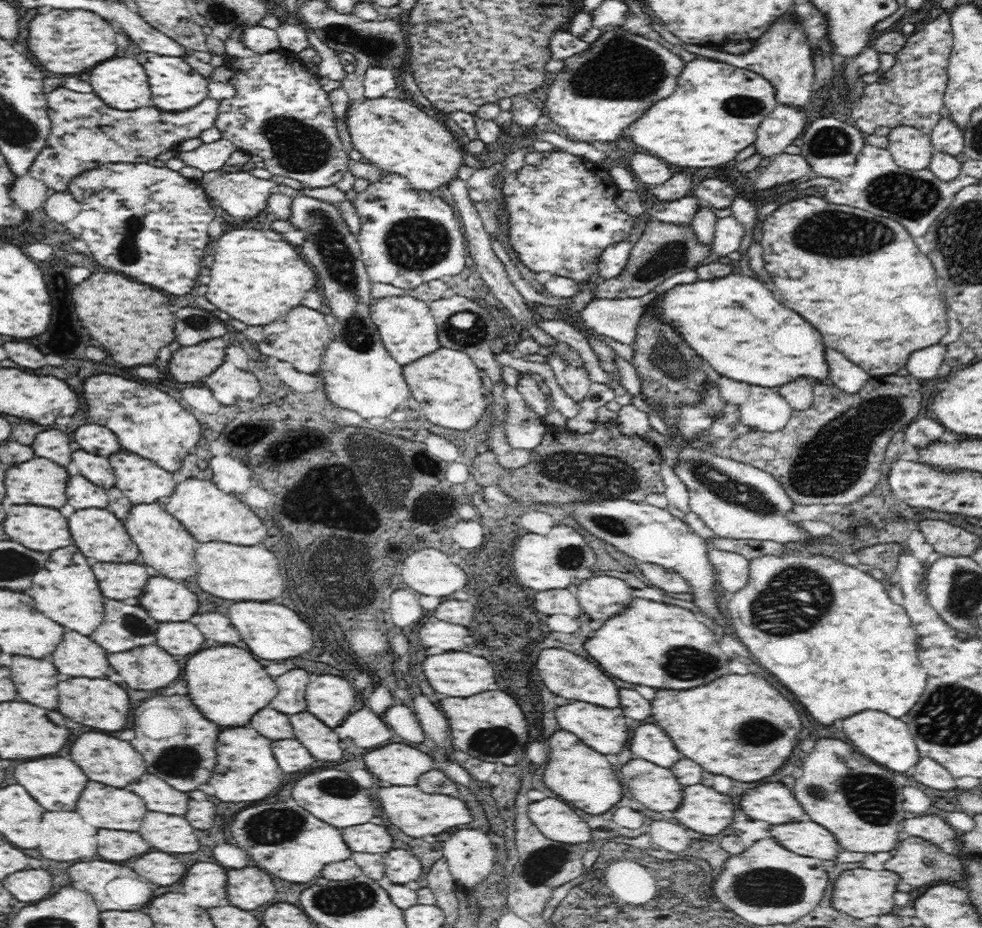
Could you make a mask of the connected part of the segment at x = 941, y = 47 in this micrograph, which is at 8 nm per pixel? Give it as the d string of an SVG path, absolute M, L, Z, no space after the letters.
M952 12L942 14L934 22L928 22L922 30L910 34L900 52L896 52L896 64L878 78L874 84L866 84L862 88L862 98L856 102L852 110L854 126L862 130L866 136L874 134L876 128L898 128L910 126L924 134L930 134L942 114L944 114L944 96L948 86L948 64L954 48L952 34Z

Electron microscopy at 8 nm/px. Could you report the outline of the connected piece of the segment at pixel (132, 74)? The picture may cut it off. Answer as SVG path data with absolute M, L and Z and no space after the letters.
M112 58L92 70L94 94L114 110L140 110L152 104L146 68L134 58Z

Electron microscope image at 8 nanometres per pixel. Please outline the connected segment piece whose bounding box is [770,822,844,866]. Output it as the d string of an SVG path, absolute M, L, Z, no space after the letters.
M796 822L796 824L782 824L782 826L772 826L770 828L772 840L778 842L778 846L784 846L786 850L808 856L808 858L818 858L826 862L828 866L834 864L838 854L844 850L838 846L834 834L814 822Z

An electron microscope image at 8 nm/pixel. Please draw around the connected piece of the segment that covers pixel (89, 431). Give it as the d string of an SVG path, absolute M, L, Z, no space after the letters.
M86 422L84 426L80 426L74 434L74 440L82 450L102 458L110 458L110 454L116 454L122 450L118 436L106 426L100 426L94 422Z

